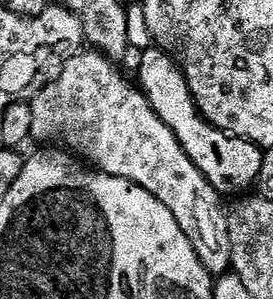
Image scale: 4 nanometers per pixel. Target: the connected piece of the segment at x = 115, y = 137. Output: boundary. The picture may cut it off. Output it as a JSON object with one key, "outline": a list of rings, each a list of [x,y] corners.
{"outline":[[[79,51],[57,70],[54,82],[47,89],[39,88],[29,102],[32,107],[31,138],[36,142],[47,141],[50,147],[61,147],[73,156],[89,163],[99,173],[107,173],[130,181],[134,185],[144,187],[144,191],[151,193],[180,223],[180,231],[188,235],[196,255],[204,263],[204,267],[211,275],[226,275],[231,272],[232,251],[230,250],[230,236],[228,235],[228,213],[222,210],[223,198],[206,182],[206,176],[192,163],[192,159],[182,150],[176,135],[156,115],[141,88],[135,87],[118,70],[119,66],[111,61],[105,53],[97,51]]]}

